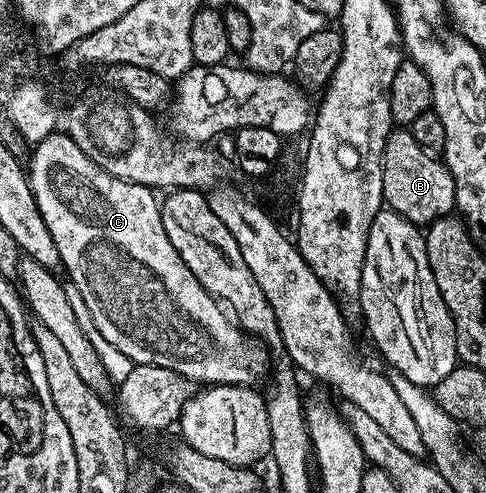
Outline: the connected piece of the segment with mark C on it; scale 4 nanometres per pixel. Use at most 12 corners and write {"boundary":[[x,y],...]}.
{"boundary":[[65,133],[28,178],[100,338],[249,388],[268,352],[192,277],[159,196]]}

